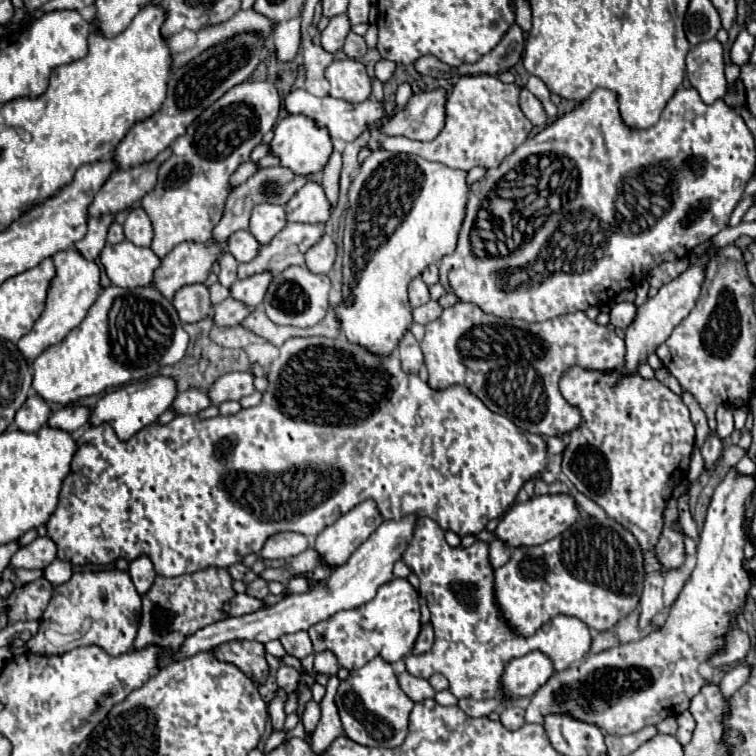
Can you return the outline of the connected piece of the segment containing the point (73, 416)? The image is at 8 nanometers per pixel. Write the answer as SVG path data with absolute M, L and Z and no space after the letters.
M65 406L65 408L57 410L55 414L51 414L47 424L51 428L73 432L77 428L87 426L89 424L89 416L91 416L91 408L87 408L87 406Z

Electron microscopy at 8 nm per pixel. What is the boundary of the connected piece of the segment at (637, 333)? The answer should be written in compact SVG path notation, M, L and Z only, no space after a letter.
M703 256L701 260L691 264L679 278L671 280L669 284L663 284L661 290L657 292L657 296L649 298L643 306L639 306L637 318L625 330L627 354L625 354L625 364L619 368L621 376L635 374L637 368L647 362L647 356L653 354L657 350L657 346L663 344L669 338L673 328L691 312L691 308L695 306L697 296L699 296L699 288L701 288L701 282L703 282L703 272L705 272L707 262L709 262L709 256Z

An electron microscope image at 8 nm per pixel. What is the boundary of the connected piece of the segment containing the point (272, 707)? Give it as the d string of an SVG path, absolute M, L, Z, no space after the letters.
M277 696L271 704L269 704L269 714L271 714L271 726L273 726L273 732L281 730L283 728L283 722L285 722L285 712L283 712L283 704L285 700L281 696Z

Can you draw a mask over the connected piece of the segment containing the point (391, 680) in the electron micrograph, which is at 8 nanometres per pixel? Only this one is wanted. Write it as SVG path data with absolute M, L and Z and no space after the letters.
M377 656L375 660L369 660L363 668L351 670L347 680L341 682L335 702L345 728L345 736L349 736L353 742L377 748L397 748L403 744L413 702L405 696L391 664L383 658Z

